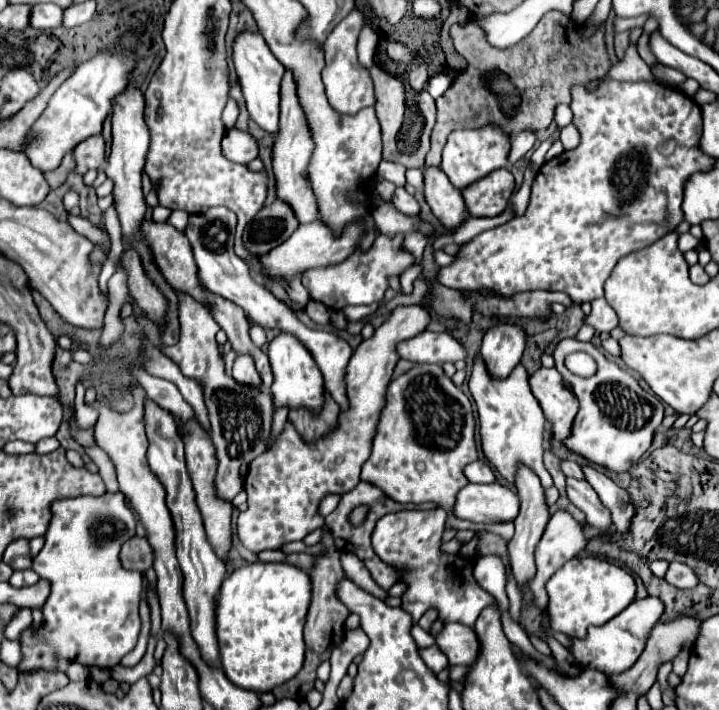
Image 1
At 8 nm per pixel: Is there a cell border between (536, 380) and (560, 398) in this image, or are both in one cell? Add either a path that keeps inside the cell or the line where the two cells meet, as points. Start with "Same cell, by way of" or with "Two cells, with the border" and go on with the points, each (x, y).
Same cell, by way of (559, 395)

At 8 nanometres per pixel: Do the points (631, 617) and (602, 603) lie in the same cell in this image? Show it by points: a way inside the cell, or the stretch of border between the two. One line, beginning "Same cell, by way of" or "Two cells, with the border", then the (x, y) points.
Two cells, with the border (572, 639), (584, 639), (587, 636), (589, 627), (606, 625), (607, 621), (611, 621), (613, 617), (619, 615), (621, 611), (624, 611), (635, 600)

